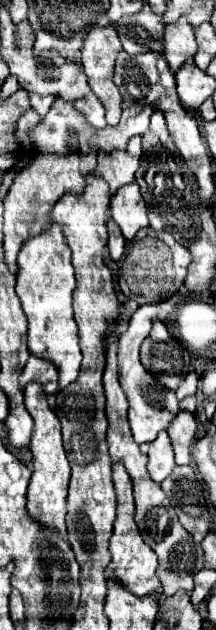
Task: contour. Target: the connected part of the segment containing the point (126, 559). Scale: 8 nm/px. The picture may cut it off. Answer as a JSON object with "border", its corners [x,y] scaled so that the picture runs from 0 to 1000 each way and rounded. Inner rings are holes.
{"border":[[[532,735],[523,738],[523,770],[532,770],[532,783],[542,783],[542,824],[532,824],[532,840],[523,840],[523,852],[514,852],[514,900],[486,910],[495,919],[542,919],[551,925],[569,925],[569,932],[588,938],[606,938],[634,948],[671,948],[690,941],[745,941],[745,925],[718,913],[727,903],[727,881],[699,875],[699,868],[681,868],[662,862],[662,852],[625,833],[625,802],[616,802],[616,770],[597,763],[597,754],[569,744],[569,735]]]}

